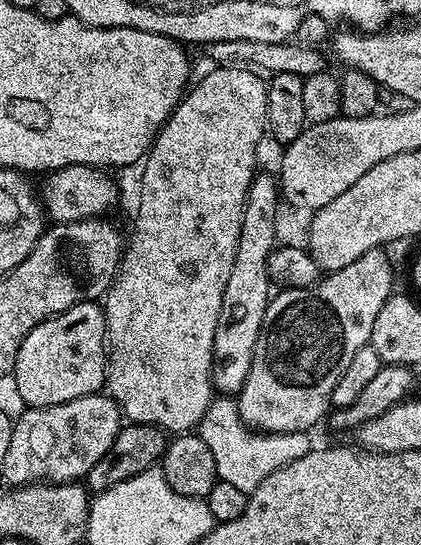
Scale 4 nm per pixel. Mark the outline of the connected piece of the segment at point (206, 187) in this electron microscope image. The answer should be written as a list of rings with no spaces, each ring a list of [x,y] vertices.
[[[236,67],[210,68],[212,71],[192,86],[180,99],[175,112],[165,121],[159,136],[151,144],[151,150],[142,160],[143,176],[139,179],[139,216],[135,219],[135,228],[125,243],[123,258],[119,261],[119,272],[105,296],[105,314],[107,317],[107,382],[106,394],[119,406],[122,418],[133,423],[144,423],[161,427],[168,433],[191,433],[198,428],[199,422],[211,408],[213,388],[211,370],[213,369],[213,333],[221,317],[221,297],[225,297],[225,285],[229,281],[229,269],[233,269],[233,257],[237,253],[237,241],[241,233],[241,221],[245,213],[245,201],[249,185],[255,179],[255,154],[259,151],[259,142],[267,131],[267,84],[256,72]]]

